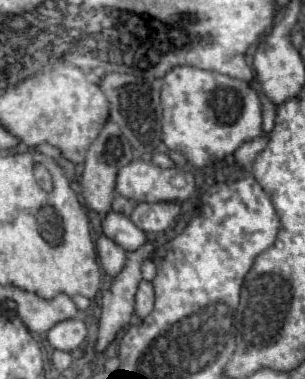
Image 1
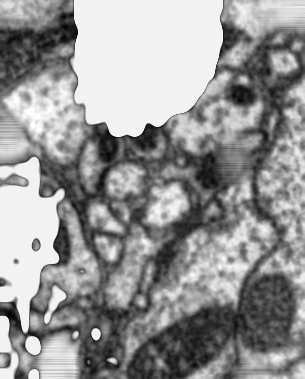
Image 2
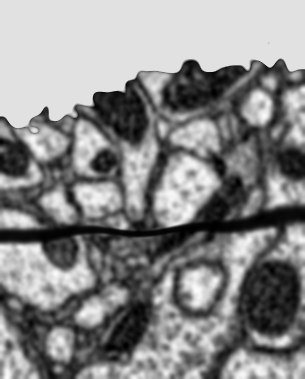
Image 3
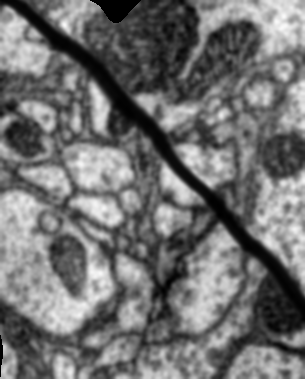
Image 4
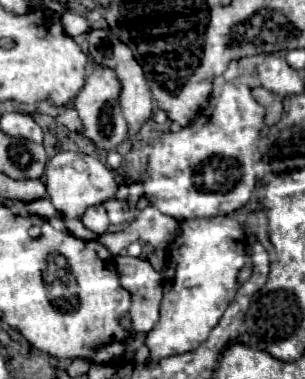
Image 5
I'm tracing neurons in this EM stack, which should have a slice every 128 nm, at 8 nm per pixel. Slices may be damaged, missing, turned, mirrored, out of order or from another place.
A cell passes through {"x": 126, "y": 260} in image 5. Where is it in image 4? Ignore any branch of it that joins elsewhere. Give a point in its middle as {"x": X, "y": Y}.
{"x": 133, "y": 316}

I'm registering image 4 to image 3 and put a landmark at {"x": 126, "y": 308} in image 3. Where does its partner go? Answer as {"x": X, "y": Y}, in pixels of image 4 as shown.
{"x": 134, "y": 316}

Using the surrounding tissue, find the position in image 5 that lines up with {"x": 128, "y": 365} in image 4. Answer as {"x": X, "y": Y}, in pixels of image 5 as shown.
{"x": 121, "y": 372}

